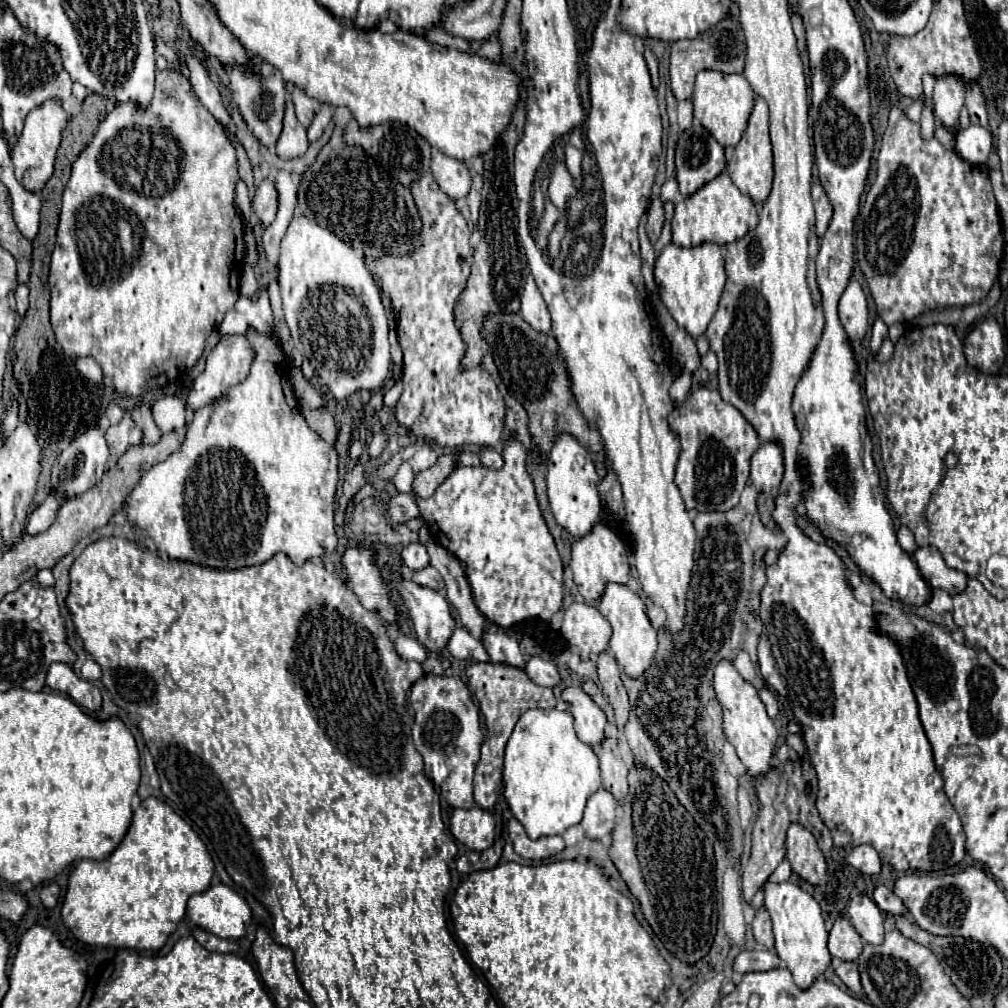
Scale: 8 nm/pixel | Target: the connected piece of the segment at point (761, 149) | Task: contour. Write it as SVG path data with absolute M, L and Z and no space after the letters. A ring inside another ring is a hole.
M757 96L755 108L749 118L749 126L741 138L741 142L735 146L733 158L727 162L727 174L731 176L733 184L747 194L755 204L763 204L771 192L773 182L773 154L771 154L771 142L769 142L769 110L763 98Z

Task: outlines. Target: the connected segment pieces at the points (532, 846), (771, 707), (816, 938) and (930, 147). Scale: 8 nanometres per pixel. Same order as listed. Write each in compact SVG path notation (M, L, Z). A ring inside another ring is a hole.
M515 818L509 820L507 828L509 828L509 836L515 852L527 860L545 860L559 854L565 848L565 842L561 836L543 836L539 840L531 840L525 834L525 828L521 826L521 822Z
M767 688L759 690L759 696L761 696L761 700L763 700L765 708L767 708L767 714L769 714L769 718L775 718L775 716L777 716L777 712L779 712L779 706L777 706L777 700L775 700L775 696L773 696L773 694L771 694Z
M767 882L763 890L765 890L765 908L769 910L773 920L777 954L781 962L785 962L785 966L791 970L795 984L801 990L807 990L819 976L825 974L825 970L831 964L831 954L827 950L827 930L821 916L821 908L813 896L809 896L791 882L783 884Z
M893 108L889 114L889 126L883 134L883 144L879 150L879 158L877 158L877 178L873 182L873 186L869 188L867 196L865 196L865 204L859 210L859 216L855 218L855 248L857 248L857 262L865 274L867 286L871 290L871 296L875 300L877 306L877 314L885 320L887 326L893 326L897 322L907 322L919 314L923 314L925 310L933 310L933 308L945 308L945 306L969 306L969 304L977 304L981 302L987 292L991 290L991 286L997 282L999 276L999 262L1003 258L1003 248L1005 248L1005 238L1003 238L1003 226L1001 226L1001 218L997 212L997 202L991 190L991 182L987 176L985 166L977 166L971 164L967 160L963 160L957 152L949 152L945 150L935 138L931 140L923 140L919 136L919 124L911 122L903 110Z

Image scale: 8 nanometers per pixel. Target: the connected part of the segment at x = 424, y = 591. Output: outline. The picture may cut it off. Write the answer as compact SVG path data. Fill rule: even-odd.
M393 574L393 586L405 600L417 640L431 652L445 648L455 630L455 618L451 616L447 600L431 588L403 580L401 574Z

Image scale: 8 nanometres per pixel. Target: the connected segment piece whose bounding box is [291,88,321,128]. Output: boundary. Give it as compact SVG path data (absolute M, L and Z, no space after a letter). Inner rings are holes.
M299 88L291 90L291 98L293 98L293 104L295 104L295 112L297 112L299 122L305 128L309 128L317 110L321 107L320 102L313 100L313 98L307 98L307 94L303 94L303 90L299 90Z

